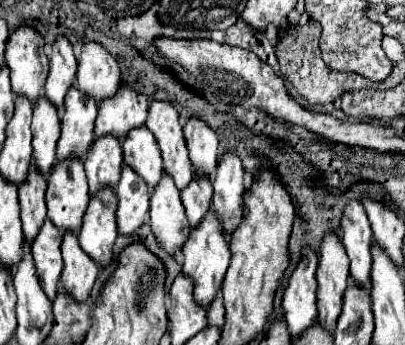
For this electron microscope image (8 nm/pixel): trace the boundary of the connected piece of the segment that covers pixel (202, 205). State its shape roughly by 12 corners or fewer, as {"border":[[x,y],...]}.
{"border":[[195,177],[181,191],[191,229],[211,209],[213,185]]}

